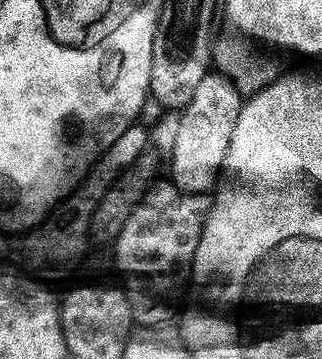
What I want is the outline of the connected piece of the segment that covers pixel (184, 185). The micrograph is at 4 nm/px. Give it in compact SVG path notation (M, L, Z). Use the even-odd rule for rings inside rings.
M209 72L200 81L193 98L181 110L177 138L169 157L169 178L177 188L186 194L206 194L220 181L229 140L233 140L233 128L237 128L237 116L244 101L244 95L221 72Z

